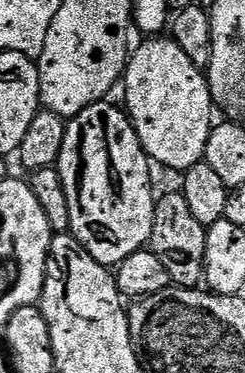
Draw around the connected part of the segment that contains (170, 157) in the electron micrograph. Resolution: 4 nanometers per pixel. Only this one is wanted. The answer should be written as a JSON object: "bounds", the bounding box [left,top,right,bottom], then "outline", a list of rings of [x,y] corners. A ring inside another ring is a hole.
{"bounds":[124,37,215,173],"outline":[[[150,37],[138,48],[133,48],[124,72],[126,103],[124,110],[130,116],[130,124],[136,129],[142,147],[155,164],[171,167],[177,173],[185,173],[192,165],[203,162],[212,126],[210,114],[215,114],[214,100],[210,97],[210,85],[203,68],[192,63],[188,54],[180,49],[173,38]]]}

